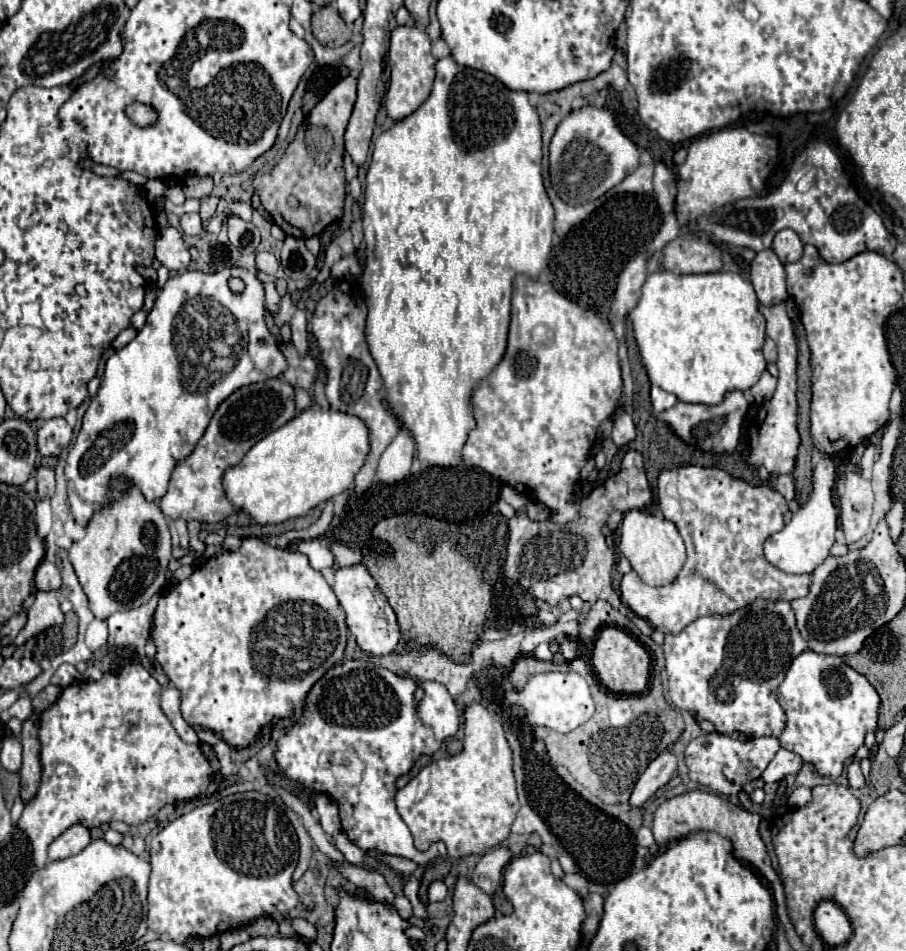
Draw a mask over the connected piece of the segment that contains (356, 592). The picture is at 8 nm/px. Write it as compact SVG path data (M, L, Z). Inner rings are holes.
M356 563L350 567L340 567L334 575L332 589L334 589L342 609L346 611L346 625L348 625L350 633L356 637L358 647L376 655L376 657L392 653L400 641L396 615L390 607L388 599L380 593L370 571L362 563Z

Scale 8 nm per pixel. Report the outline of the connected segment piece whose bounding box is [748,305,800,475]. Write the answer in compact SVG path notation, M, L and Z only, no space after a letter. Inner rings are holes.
M774 305L774 307L758 307L760 313L766 317L766 337L770 337L778 347L778 387L774 397L764 403L756 415L758 421L758 445L750 453L750 463L756 467L766 467L768 473L782 475L792 473L800 437L796 431L796 339L792 321L786 313L786 305Z

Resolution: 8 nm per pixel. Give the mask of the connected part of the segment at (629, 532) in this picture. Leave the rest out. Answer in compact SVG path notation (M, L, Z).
M632 509L624 515L620 529L620 551L630 561L632 569L638 571L638 575L650 585L670 583L670 579L678 575L682 563L686 561L684 541L674 523L664 519L656 511L644 511L644 509Z

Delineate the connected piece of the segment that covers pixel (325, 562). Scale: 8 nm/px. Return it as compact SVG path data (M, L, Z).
M318 539L300 541L300 543L298 543L298 551L304 553L304 555L310 559L310 565L312 565L314 569L318 569L318 571L334 565L334 557L332 557L330 549L324 547L324 545L320 545Z

